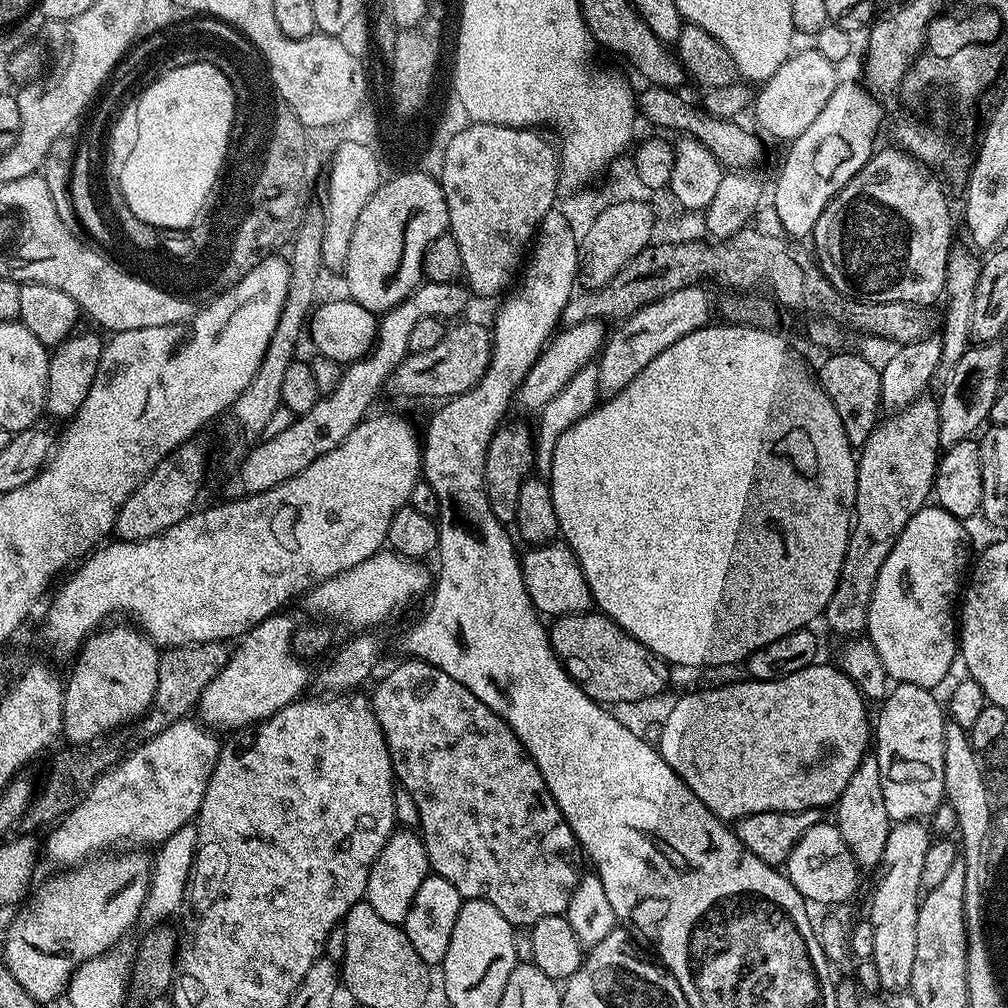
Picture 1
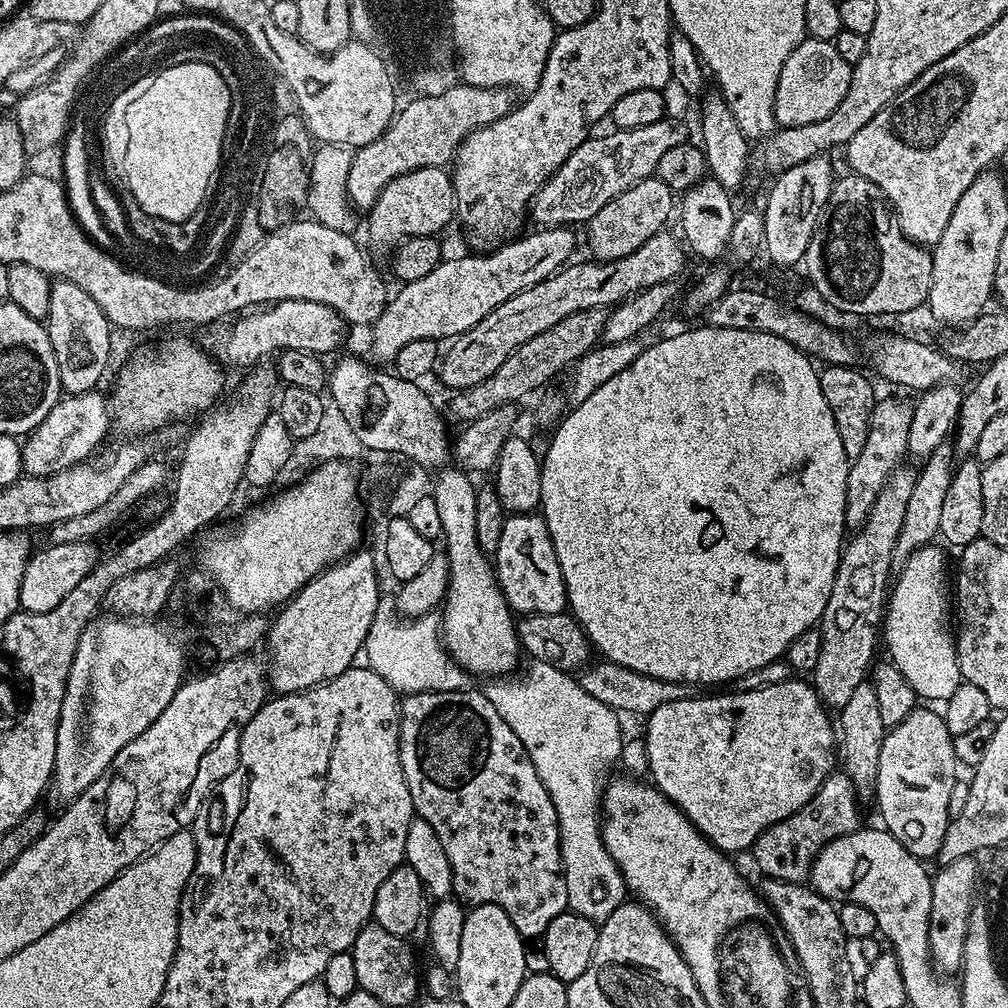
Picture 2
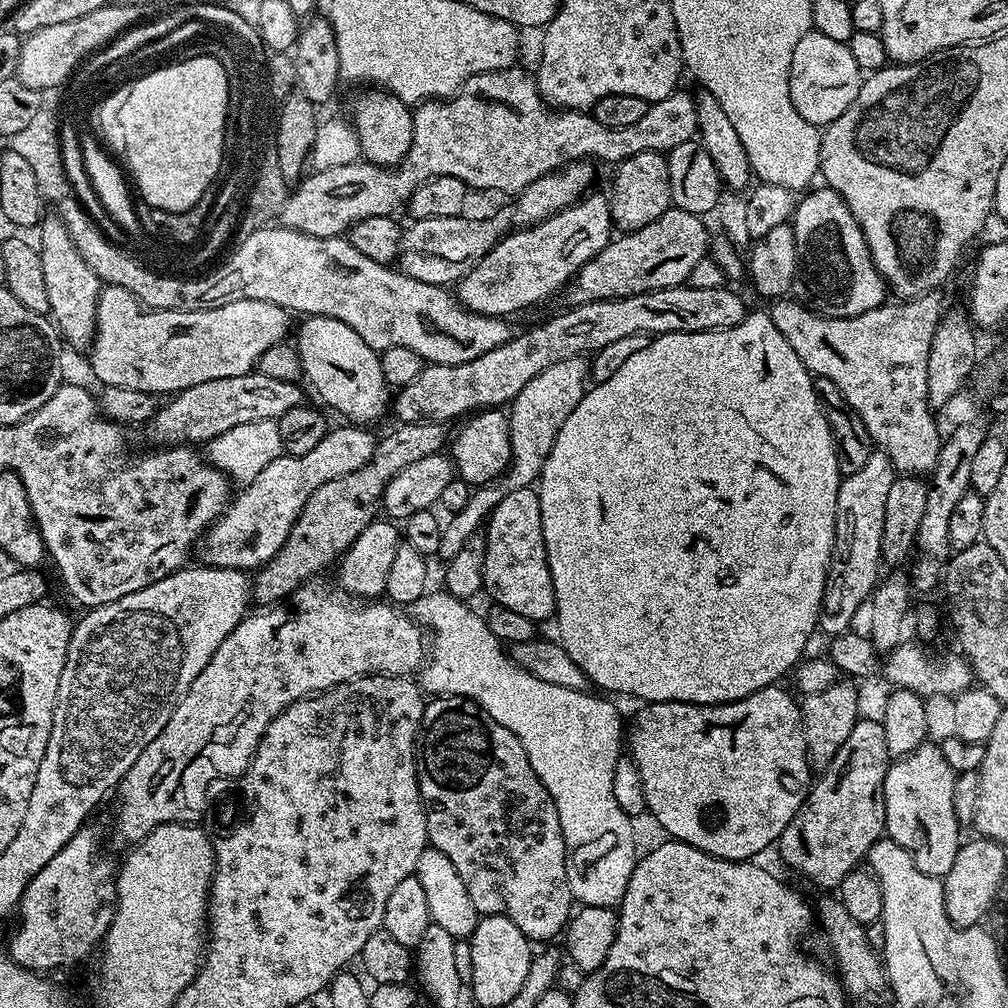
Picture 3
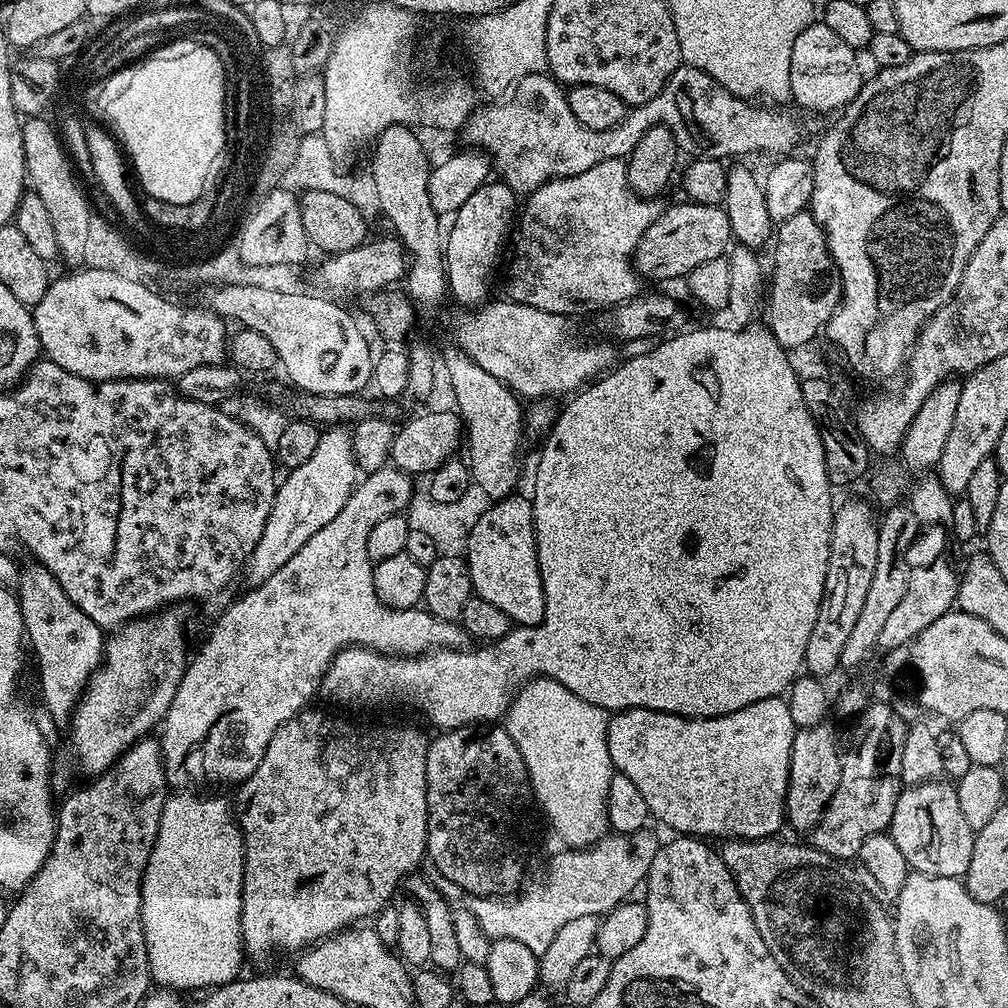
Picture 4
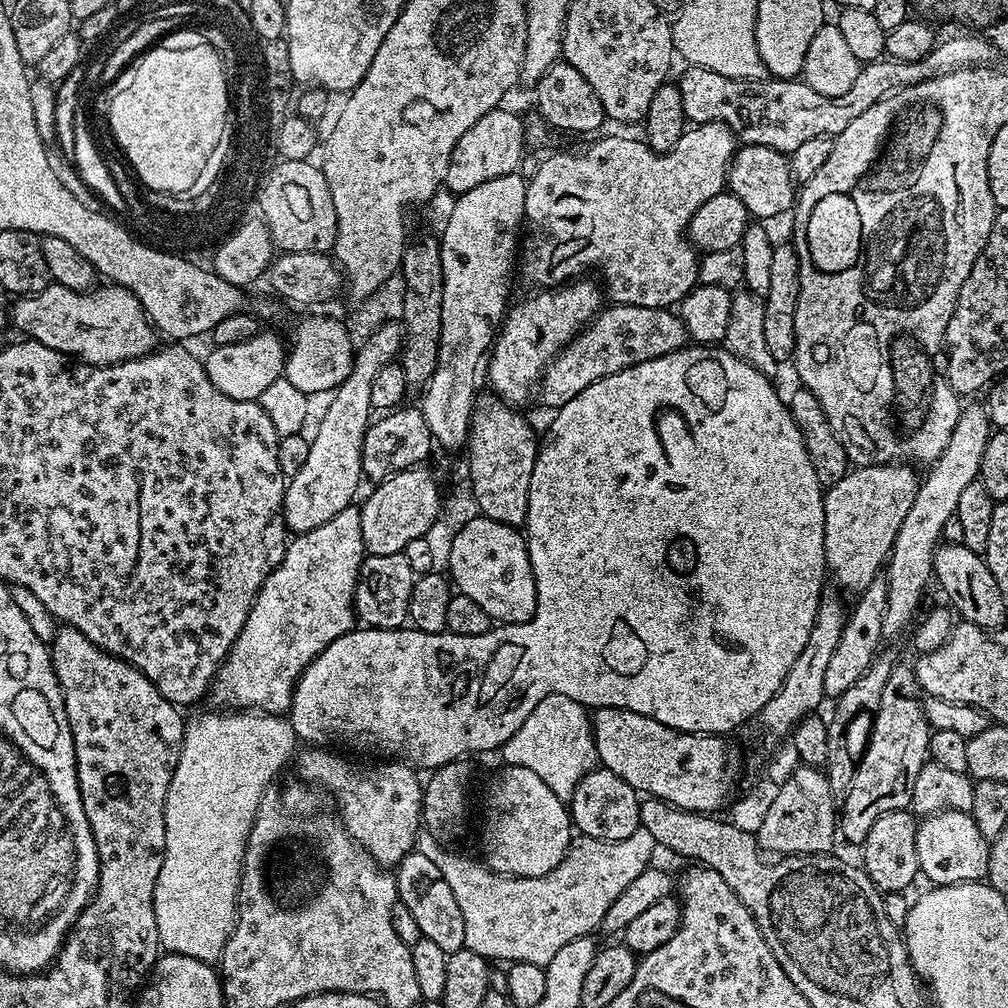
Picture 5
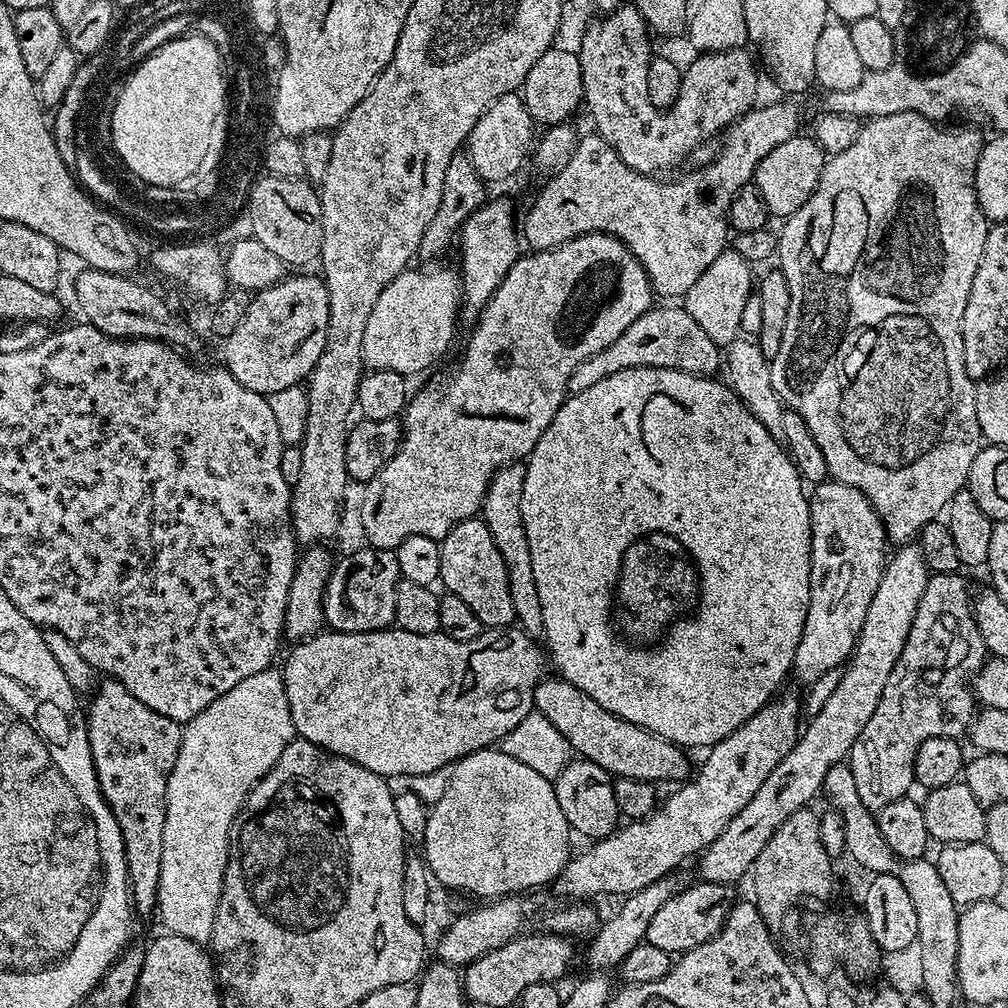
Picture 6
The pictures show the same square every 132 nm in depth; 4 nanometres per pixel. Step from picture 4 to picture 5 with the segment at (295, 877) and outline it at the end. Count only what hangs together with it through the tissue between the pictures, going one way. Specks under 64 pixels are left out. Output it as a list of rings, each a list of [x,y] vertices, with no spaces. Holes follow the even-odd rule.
[[[324,746],[301,747],[294,756],[295,775],[313,786],[329,788],[336,795],[340,803],[340,823],[377,864],[398,865],[408,852],[415,849],[416,837],[422,831],[424,789],[422,780],[416,777],[417,769],[407,762],[351,764],[346,757],[328,750]]]

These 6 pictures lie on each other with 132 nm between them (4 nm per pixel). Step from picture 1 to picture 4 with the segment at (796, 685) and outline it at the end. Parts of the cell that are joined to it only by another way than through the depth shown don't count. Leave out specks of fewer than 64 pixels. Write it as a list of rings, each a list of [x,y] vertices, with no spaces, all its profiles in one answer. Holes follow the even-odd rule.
[[[783,695],[771,696],[770,698],[762,698],[762,702],[754,702],[750,706],[742,706],[742,710],[734,710],[730,714],[725,716],[679,716],[678,714],[670,714],[669,712],[655,712],[649,708],[626,708],[622,712],[615,713],[608,721],[608,753],[612,759],[613,769],[617,773],[625,775],[634,782],[634,786],[642,794],[642,799],[646,801],[646,806],[649,807],[649,817],[653,821],[661,820],[668,828],[673,828],[673,833],[683,834],[685,836],[695,836],[697,838],[709,838],[708,836],[720,836],[719,838],[735,838],[737,840],[766,840],[777,835],[776,832],[781,827],[782,829],[786,824],[786,813],[784,810],[784,803],[786,802],[786,794],[788,793],[788,779],[790,778],[790,750],[794,746],[794,738],[798,727],[796,726],[794,719],[790,716],[790,706],[787,699]]]

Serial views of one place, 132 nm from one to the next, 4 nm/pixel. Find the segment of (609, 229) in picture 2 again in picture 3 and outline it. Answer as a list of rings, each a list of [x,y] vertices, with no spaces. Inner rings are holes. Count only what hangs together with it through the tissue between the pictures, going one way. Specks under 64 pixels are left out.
[[[665,153],[634,154],[615,165],[614,172],[617,172],[617,176],[612,180],[612,192],[609,191],[607,197],[612,223],[621,233],[642,230],[642,226],[650,226],[650,222],[654,222],[654,218],[662,218],[662,214],[666,214],[666,210],[673,207],[670,182],[668,181],[668,157]]]

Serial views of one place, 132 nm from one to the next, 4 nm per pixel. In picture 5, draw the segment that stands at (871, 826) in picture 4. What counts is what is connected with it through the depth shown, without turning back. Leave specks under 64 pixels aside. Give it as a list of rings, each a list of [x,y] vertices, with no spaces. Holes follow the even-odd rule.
[[[897,663],[886,682],[886,690],[882,690],[882,702],[878,702],[878,710],[871,717],[872,733],[864,753],[861,756],[859,753],[854,782],[846,785],[846,800],[838,808],[839,835],[856,846],[863,845],[866,834],[870,834],[870,826],[874,826],[882,814],[911,805],[914,778],[918,778],[918,770],[929,763],[930,729],[924,717],[921,692],[915,671],[909,665],[907,668]]]

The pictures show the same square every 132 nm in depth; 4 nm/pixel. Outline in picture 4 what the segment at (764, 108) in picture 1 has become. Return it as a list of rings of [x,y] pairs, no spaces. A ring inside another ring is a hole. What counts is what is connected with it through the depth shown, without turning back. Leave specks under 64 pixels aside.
[[[813,22],[798,38],[794,38],[794,50],[790,53],[790,90],[792,100],[800,103],[808,112],[839,113],[860,92],[866,76],[860,73],[857,49],[846,46],[830,26]]]

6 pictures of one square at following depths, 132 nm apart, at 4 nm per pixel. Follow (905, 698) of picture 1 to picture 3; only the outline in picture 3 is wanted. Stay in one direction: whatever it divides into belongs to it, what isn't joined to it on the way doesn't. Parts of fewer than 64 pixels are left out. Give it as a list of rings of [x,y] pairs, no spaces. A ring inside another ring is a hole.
[[[925,742],[910,754],[893,759],[884,783],[887,839],[914,858],[914,866],[926,875],[942,878],[954,866],[954,854],[962,843],[962,826],[954,818],[954,782],[957,773],[946,766],[939,743]]]

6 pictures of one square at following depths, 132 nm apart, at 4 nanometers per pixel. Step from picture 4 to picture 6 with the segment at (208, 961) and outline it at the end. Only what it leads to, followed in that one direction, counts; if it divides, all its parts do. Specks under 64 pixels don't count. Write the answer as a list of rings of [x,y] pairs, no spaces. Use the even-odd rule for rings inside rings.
[[[269,666],[263,668],[258,674],[254,674],[242,682],[238,682],[238,686],[234,686],[234,690],[226,690],[226,694],[222,694],[217,700],[210,702],[210,706],[206,706],[206,710],[202,710],[194,719],[187,721],[183,733],[184,737],[180,743],[178,758],[174,762],[174,770],[168,779],[166,826],[162,830],[162,874],[158,878],[156,907],[158,909],[158,916],[164,919],[164,924],[168,927],[165,929],[171,935],[190,938],[195,944],[207,945],[212,938],[214,918],[218,910],[222,886],[224,885],[224,875],[226,874],[226,866],[228,865],[228,839],[230,838],[232,823],[236,821],[236,816],[240,813],[240,807],[242,807],[245,798],[250,794],[250,790],[276,765],[278,758],[282,758],[282,750],[286,750],[286,746],[296,736],[296,727],[290,718],[290,706],[286,698],[286,690],[284,689],[283,671],[279,667]]]

